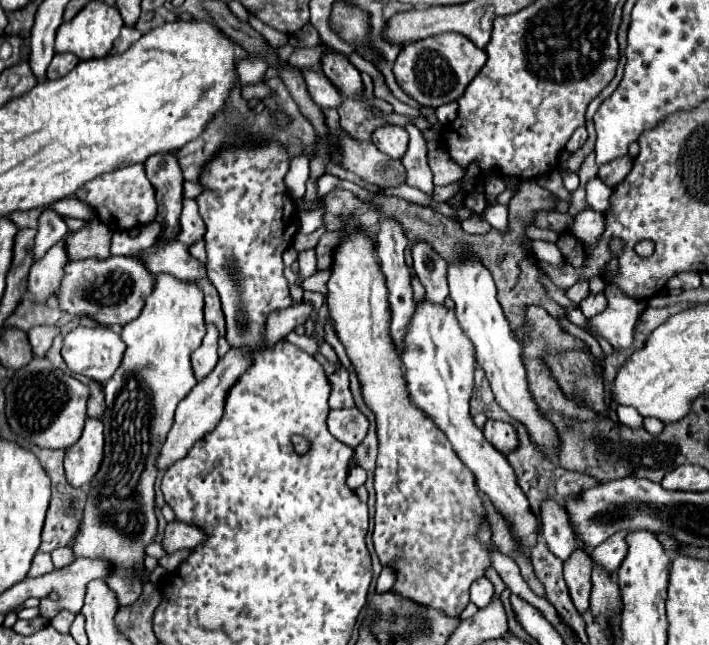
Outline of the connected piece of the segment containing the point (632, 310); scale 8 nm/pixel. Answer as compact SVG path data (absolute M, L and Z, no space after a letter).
M609 282L605 286L605 296L609 300L607 310L593 316L585 330L593 338L605 338L615 350L629 350L633 344L633 328L637 316L647 308L647 304L637 304L637 300L623 296L615 284Z

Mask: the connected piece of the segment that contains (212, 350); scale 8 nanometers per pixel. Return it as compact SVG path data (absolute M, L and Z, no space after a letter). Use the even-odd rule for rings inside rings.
M207 324L207 334L203 338L203 344L191 356L191 364L193 364L197 380L205 378L215 368L215 364L219 360L217 338L219 338L219 330L215 328L215 324Z

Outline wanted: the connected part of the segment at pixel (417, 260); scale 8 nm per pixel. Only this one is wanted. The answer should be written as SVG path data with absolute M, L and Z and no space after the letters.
M425 242L413 244L413 268L425 288L425 298L433 304L445 302L447 288L447 262L429 248Z

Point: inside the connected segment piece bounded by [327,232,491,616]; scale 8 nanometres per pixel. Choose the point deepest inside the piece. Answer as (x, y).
(427, 510)

